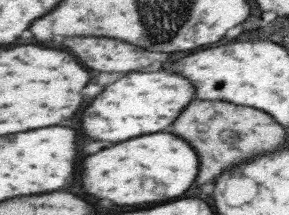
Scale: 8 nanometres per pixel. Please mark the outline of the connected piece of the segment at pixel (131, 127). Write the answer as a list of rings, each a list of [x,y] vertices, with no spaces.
[[[165,70],[125,74],[117,82],[105,86],[105,90],[81,112],[79,128],[89,140],[123,142],[141,134],[165,130],[191,100],[193,86],[189,86],[189,80],[177,74]]]

